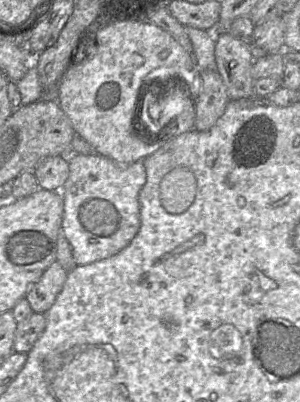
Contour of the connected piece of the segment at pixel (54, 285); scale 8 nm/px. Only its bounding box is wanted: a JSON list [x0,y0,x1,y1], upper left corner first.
[25,260,68,314]

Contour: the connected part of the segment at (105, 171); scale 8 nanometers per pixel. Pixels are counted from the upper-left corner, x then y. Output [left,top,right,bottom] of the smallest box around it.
[61,154,146,265]

